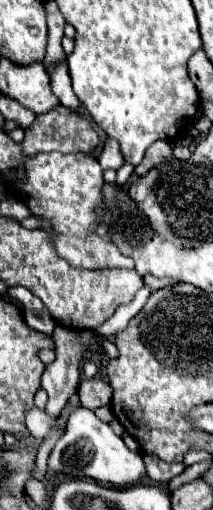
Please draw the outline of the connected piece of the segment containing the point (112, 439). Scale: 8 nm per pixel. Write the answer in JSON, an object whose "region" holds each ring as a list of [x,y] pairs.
{"region":[[[77,409],[69,417],[69,425],[61,439],[57,441],[53,453],[49,455],[49,473],[65,473],[71,479],[89,477],[99,483],[113,485],[131,485],[145,477],[145,465],[139,453],[127,449],[123,439],[111,429],[109,423],[103,423],[93,411]]]}

